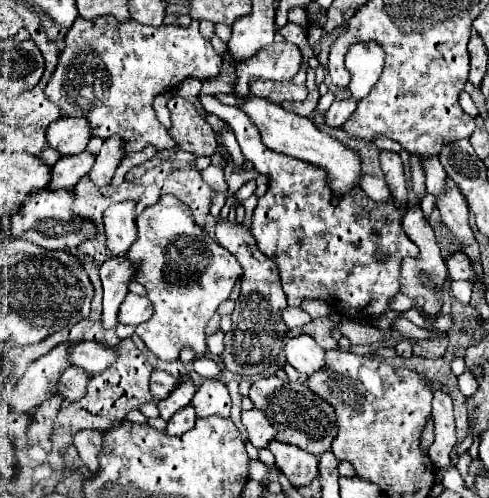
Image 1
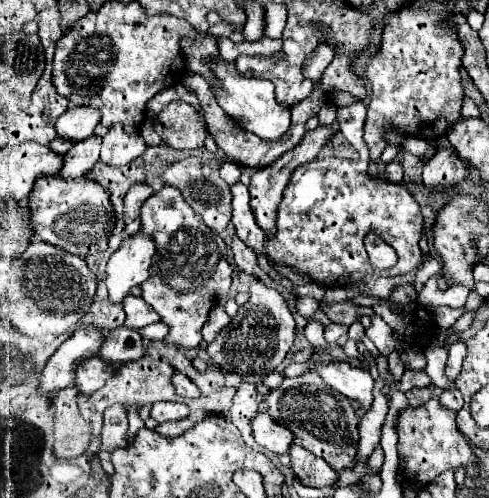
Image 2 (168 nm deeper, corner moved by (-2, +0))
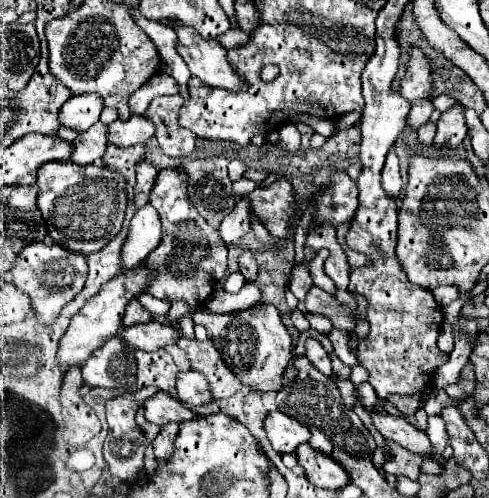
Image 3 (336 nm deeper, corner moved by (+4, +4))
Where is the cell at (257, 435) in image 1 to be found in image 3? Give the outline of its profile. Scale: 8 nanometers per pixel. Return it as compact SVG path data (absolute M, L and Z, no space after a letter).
M284 412L268 414L264 426L266 426L268 438L272 442L272 448L280 454L294 452L298 444L304 444L310 440L308 428L304 428L304 424L300 424L298 420L284 416Z

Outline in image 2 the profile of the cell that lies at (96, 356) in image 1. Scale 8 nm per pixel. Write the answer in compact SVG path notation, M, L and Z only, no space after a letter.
M126 326L110 330L98 352L98 358L106 360L106 364L112 366L138 360L140 356L142 356L142 338L136 330L130 330Z

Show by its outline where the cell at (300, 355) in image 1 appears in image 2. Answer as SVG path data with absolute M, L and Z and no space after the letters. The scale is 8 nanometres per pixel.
M312 362L310 368L314 368L314 372L322 374L322 380L338 390L340 394L354 398L356 402L360 402L364 408L370 408L372 404L372 388L374 388L374 380L372 376L360 366L350 366L348 362Z

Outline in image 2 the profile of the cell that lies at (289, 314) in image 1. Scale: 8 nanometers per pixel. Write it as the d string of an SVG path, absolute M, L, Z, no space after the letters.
M302 296L302 298L296 300L296 310L298 310L298 314L300 314L302 318L306 318L306 320L308 320L318 308L320 308L320 304L318 304L314 298L310 298L310 296Z

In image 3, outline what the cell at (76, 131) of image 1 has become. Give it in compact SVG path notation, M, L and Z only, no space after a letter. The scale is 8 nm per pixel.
M80 94L66 100L66 104L60 108L60 122L62 126L68 126L72 130L84 132L92 124L98 122L102 112L102 100L96 94Z

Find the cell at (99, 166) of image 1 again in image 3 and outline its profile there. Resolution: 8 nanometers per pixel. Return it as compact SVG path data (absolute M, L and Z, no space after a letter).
M132 114L128 120L116 120L110 124L108 142L116 146L132 146L138 142L146 142L156 132L156 126L148 120L146 114Z

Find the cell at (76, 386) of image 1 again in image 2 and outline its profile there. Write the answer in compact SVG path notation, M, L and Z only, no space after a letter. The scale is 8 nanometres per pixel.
M94 356L78 364L74 384L80 394L92 394L104 386L104 382L112 376L112 372L114 370L108 364L98 360L98 356Z

